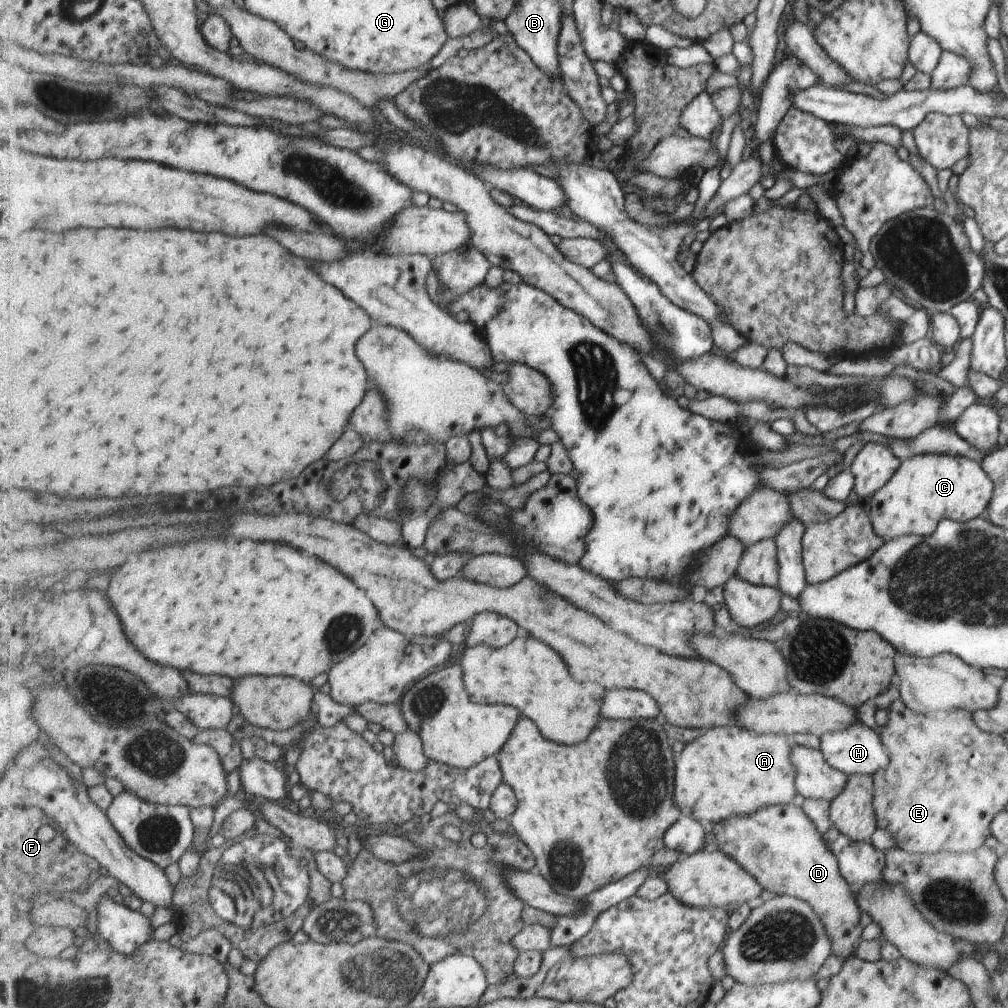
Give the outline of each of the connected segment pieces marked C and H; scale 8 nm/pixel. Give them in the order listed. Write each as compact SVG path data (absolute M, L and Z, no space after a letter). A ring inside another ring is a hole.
M927 454L903 460L892 479L880 491L864 500L864 507L867 509L868 517L871 518L873 533L883 542L909 534L923 538L932 535L937 526L945 519L961 523L976 519L977 514L983 510L983 506L991 502L992 480L985 474L980 464L961 456Z
M851 724L845 730L829 732L819 737L819 749L832 768L839 770L847 776L873 776L878 771L888 767L887 747L880 741L880 736L875 734L865 724Z

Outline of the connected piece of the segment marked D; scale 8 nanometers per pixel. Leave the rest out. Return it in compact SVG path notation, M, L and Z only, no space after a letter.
M791 803L773 804L766 808L759 808L751 814L729 816L725 820L719 820L713 823L709 830L715 837L717 850L731 857L751 873L767 892L796 897L811 906L816 916L820 918L821 924L828 929L833 938L833 956L839 956L843 960L849 957L853 952L853 944L858 944L859 934L862 934L859 906L856 904L856 898L853 898L849 892L848 882L840 876L839 862L836 861L836 857L824 845L823 837L817 833L815 826L800 808Z

